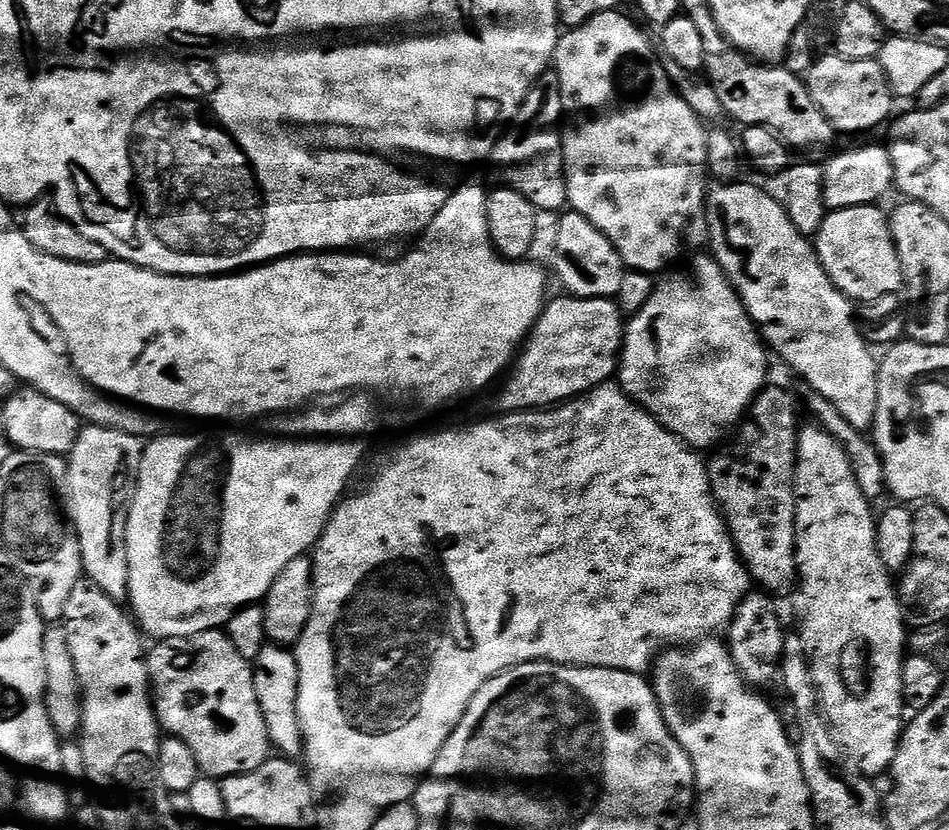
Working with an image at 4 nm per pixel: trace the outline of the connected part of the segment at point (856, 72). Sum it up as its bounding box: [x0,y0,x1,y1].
[806,54,894,133]

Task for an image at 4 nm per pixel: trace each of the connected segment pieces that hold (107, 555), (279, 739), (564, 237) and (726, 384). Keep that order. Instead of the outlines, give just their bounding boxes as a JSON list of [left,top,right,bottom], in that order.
[[68,426,144,602],[254,643,304,758],[556,211,626,298],[618,254,770,450]]

